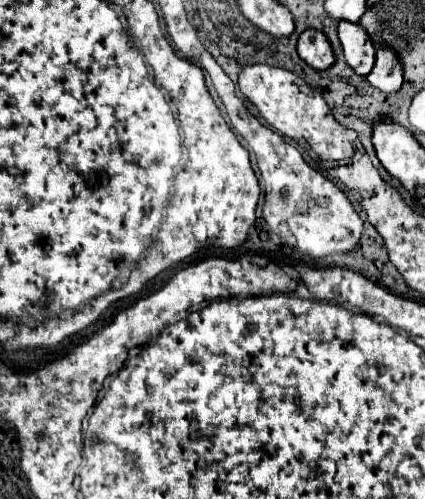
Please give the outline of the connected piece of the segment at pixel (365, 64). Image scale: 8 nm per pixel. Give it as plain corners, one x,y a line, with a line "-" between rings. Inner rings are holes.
339,21
339,39
345,51
347,63
355,69
357,75
367,75
375,65
375,47
367,31
359,23

